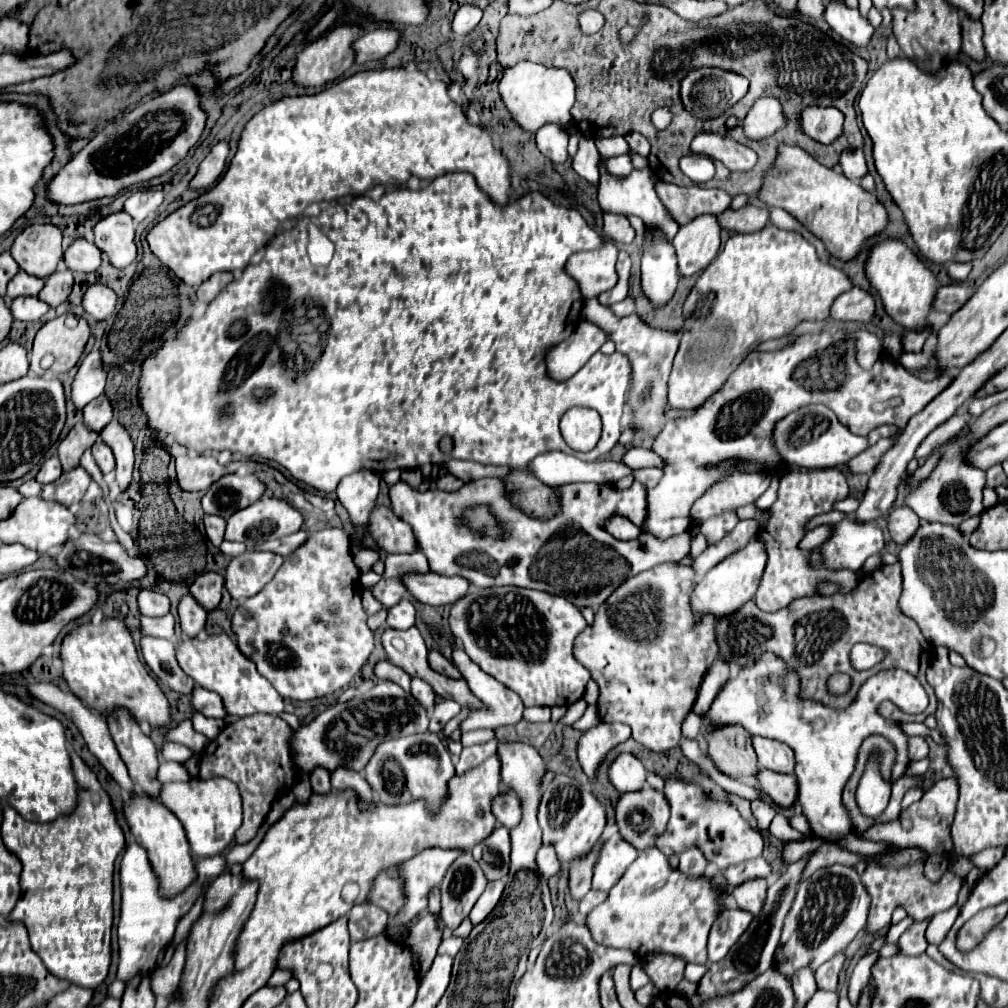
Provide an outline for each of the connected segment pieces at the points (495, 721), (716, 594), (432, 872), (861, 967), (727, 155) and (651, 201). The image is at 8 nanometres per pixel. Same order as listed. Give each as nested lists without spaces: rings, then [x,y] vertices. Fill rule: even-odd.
[[[450,639],[450,647],[452,647],[452,661],[454,665],[460,669],[460,673],[464,675],[468,687],[472,689],[472,693],[482,701],[486,703],[484,709],[480,711],[474,711],[470,713],[462,723],[460,723],[460,731],[470,731],[470,729],[496,729],[500,725],[514,725],[522,719],[522,711],[524,711],[524,705],[522,705],[522,699],[508,687],[504,687],[502,683],[498,683],[492,675],[484,673],[464,651],[462,643],[456,643],[454,639]]]
[[[752,537],[752,541],[742,551],[738,551],[738,553],[730,555],[728,559],[724,559],[722,563],[718,563],[696,585],[696,589],[694,589],[692,597],[690,597],[694,617],[698,621],[704,615],[712,615],[714,619],[722,619],[722,617],[730,617],[732,613],[736,613],[736,609],[740,609],[744,603],[748,603],[754,597],[754,593],[758,589],[758,583],[762,579],[764,567],[766,567],[764,545],[760,545],[758,537]]]
[[[432,847],[432,849],[424,849],[420,855],[412,857],[408,863],[404,863],[404,867],[400,867],[400,875],[406,879],[408,903],[404,905],[404,911],[400,911],[400,915],[396,915],[396,917],[390,921],[388,929],[386,929],[386,933],[388,933],[392,939],[402,941],[400,933],[402,933],[404,925],[406,925],[412,917],[416,917],[418,913],[426,911],[426,907],[428,907],[428,893],[430,893],[434,887],[438,887],[438,885],[442,883],[442,879],[444,879],[444,875],[446,875],[446,871],[448,871],[448,867],[450,867],[462,853],[464,853],[464,851],[460,851],[460,849],[440,849],[440,847]]]
[[[872,951],[872,953],[864,955],[864,957],[858,961],[858,965],[856,965],[856,969],[854,969],[852,977],[850,977],[850,989],[848,989],[848,997],[852,999],[852,1005],[858,1003],[860,991],[868,985],[870,975],[872,975],[870,969],[872,969],[872,965],[874,965],[876,961],[878,961],[878,951]]]
[[[700,131],[692,141],[692,151],[722,161],[730,171],[750,171],[758,159],[750,147],[714,131]]]
[[[600,157],[600,185],[598,185],[598,201],[602,211],[610,211],[610,213],[624,213],[624,215],[636,215],[640,217],[650,229],[652,227],[660,227],[668,239],[672,239],[678,231],[678,223],[674,219],[668,219],[668,211],[664,211],[664,205],[660,205],[660,199],[654,191],[654,175],[652,171],[646,169],[634,169],[628,177],[618,177],[606,171],[606,159]],[[648,205],[648,209],[644,209]]]

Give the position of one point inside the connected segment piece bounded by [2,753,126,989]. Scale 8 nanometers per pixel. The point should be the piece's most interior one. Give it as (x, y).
(66, 906)

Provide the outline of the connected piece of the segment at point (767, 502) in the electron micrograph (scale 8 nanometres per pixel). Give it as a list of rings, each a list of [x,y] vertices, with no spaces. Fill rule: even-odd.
[[[778,475],[772,479],[772,485],[768,487],[768,491],[756,501],[756,507],[758,507],[760,511],[766,511],[766,509],[776,501],[776,491],[778,491]]]

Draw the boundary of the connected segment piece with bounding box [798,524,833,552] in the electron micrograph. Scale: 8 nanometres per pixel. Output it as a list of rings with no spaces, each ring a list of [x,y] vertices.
[[[830,524],[818,526],[807,532],[802,541],[800,541],[798,547],[804,552],[809,552],[828,540],[832,532],[833,528]]]

